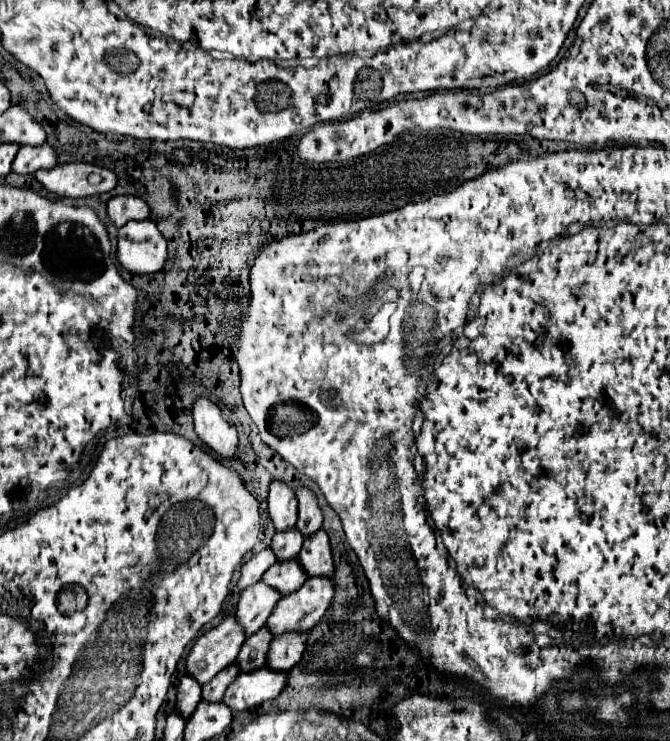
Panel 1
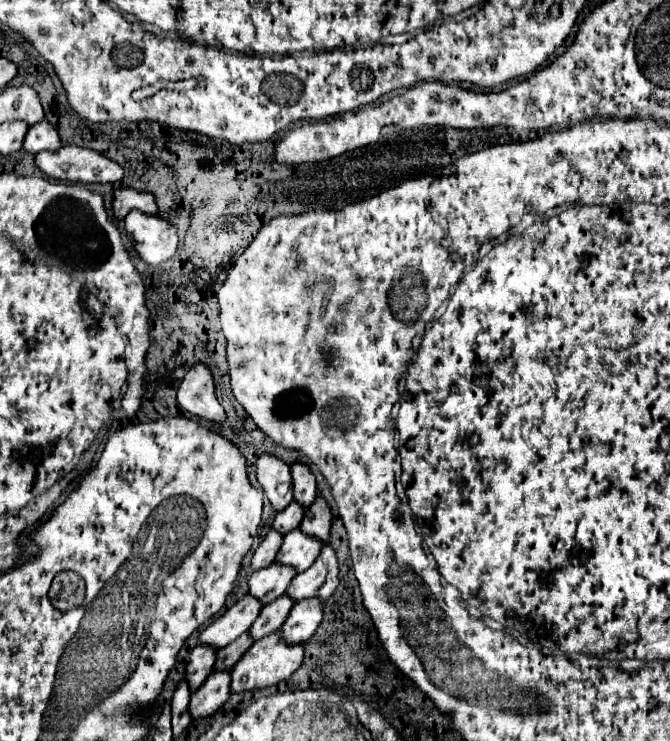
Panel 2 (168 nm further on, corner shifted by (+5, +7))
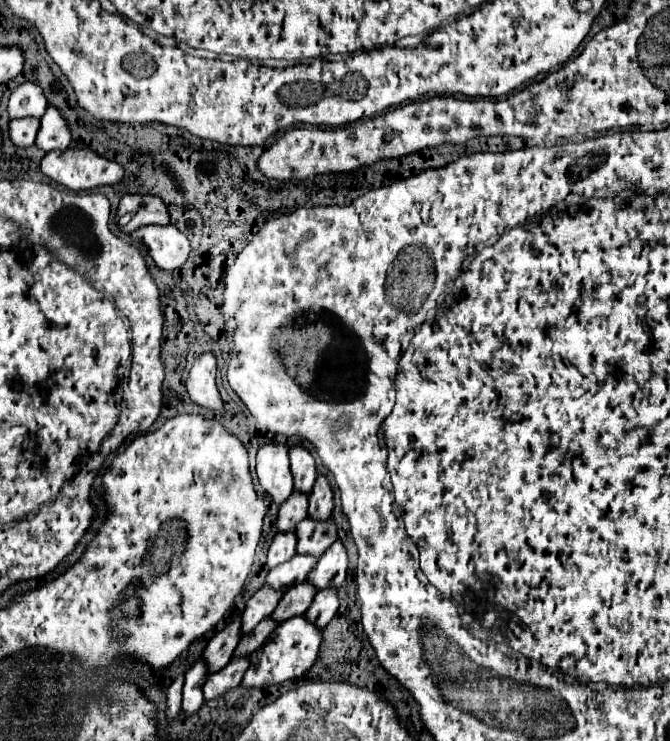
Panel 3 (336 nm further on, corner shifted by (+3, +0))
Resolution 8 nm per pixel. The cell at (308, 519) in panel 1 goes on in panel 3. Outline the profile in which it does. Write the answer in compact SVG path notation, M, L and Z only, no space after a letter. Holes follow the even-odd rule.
M300 445L290 447L290 463L292 463L292 475L294 475L294 487L298 491L310 493L314 479L316 479L316 463L310 451L306 451Z

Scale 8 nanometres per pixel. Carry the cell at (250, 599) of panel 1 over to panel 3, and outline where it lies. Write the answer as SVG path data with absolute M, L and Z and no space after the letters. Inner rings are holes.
M294 555L290 561L270 569L270 573L266 577L266 585L274 587L274 589L286 589L288 585L302 583L302 581L306 581L306 577L314 565L316 565L316 557Z

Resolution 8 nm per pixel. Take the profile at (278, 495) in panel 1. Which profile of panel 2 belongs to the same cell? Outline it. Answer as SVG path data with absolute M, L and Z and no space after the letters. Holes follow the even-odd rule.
M260 454L256 460L256 468L258 468L258 482L266 498L272 502L276 512L284 510L292 502L290 466L276 456Z

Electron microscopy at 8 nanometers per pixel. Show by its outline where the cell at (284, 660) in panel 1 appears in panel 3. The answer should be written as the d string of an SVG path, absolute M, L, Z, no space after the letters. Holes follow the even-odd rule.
M328 587L316 593L310 609L306 611L306 617L318 623L318 627L326 627L336 615L336 611L338 611L338 591L334 587Z

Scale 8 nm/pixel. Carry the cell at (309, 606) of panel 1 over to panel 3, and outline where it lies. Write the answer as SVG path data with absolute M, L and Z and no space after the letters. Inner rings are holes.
M334 541L332 547L324 551L324 555L318 559L316 567L310 571L308 581L314 583L318 589L326 587L340 587L346 579L348 571L348 557L342 541Z

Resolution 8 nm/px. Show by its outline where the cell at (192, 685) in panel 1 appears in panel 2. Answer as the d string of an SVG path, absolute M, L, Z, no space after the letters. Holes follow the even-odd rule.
M198 644L190 652L190 660L186 666L186 682L190 692L196 692L204 684L204 680L212 674L214 660L216 660L216 654L212 652L212 648L206 648L202 644Z

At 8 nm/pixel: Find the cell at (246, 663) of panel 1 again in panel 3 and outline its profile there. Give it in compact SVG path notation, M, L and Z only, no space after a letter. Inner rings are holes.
M310 581L296 583L280 599L280 603L278 603L276 611L274 611L274 619L284 621L284 619L290 619L294 615L304 615L308 611L308 607L310 607L314 595L316 595L316 587Z

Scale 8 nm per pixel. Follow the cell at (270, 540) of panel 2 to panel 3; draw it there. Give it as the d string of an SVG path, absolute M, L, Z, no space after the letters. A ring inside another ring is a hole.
M296 531L276 533L272 539L272 545L268 549L268 567L274 569L276 565L292 559L296 555Z

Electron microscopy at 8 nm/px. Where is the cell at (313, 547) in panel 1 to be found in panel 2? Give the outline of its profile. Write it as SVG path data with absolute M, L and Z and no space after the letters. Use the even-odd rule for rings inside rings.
M316 498L316 504L312 504L312 508L308 508L308 512L304 512L304 520L300 524L300 530L306 536L318 538L322 544L328 544L330 538L330 524L332 524L332 514L328 504L324 502L324 498Z

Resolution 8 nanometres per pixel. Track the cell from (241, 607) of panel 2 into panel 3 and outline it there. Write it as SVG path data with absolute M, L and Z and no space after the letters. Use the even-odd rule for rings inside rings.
M262 585L246 603L246 609L242 613L242 631L250 633L266 615L272 615L282 595L284 591L276 591L268 585Z

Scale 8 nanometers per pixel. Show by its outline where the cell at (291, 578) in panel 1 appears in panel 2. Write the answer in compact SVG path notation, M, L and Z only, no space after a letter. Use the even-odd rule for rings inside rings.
M300 530L288 532L276 554L276 562L292 566L296 572L304 572L318 558L320 550L320 540L308 540L308 536L304 536Z

